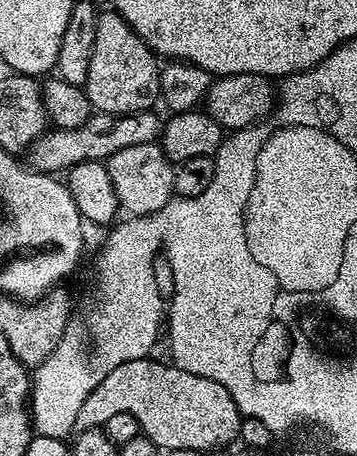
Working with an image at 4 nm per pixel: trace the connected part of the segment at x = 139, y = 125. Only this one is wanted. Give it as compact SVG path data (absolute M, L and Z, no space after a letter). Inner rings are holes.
M151 109L136 113L95 111L92 112L89 120L81 123L81 127L52 128L44 133L31 144L30 149L26 150L25 161L34 172L59 175L72 169L77 163L106 162L107 158L123 150L124 147L137 147L137 143L158 142L160 132L161 117L158 117Z

